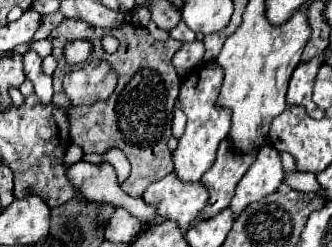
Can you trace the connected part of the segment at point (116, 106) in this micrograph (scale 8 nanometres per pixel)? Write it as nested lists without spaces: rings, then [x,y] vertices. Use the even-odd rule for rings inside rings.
[[[62,19],[62,23],[50,31],[48,41],[52,41],[52,57],[58,61],[58,69],[54,73],[54,99],[52,103],[56,107],[62,107],[68,111],[70,121],[70,143],[80,145],[84,153],[108,153],[108,149],[118,147],[128,157],[132,171],[128,179],[122,183],[122,189],[130,197],[140,197],[146,187],[150,187],[154,181],[162,179],[164,175],[172,173],[172,153],[166,147],[166,141],[170,139],[170,121],[174,111],[174,101],[178,97],[180,89],[180,77],[174,71],[170,59],[180,49],[180,41],[166,39],[156,41],[150,37],[150,33],[144,27],[138,25],[120,25],[118,29],[102,29],[92,27],[86,21],[80,19]],[[112,35],[120,41],[120,47],[116,53],[106,53],[102,49],[102,37]],[[74,39],[92,39],[94,51],[92,59],[106,59],[110,67],[118,73],[118,85],[116,91],[110,95],[110,99],[88,105],[88,107],[74,107],[64,97],[63,78],[72,71],[73,67],[62,59],[64,41]],[[60,55],[60,57],[58,57]],[[96,127],[100,131],[100,137],[96,135]]]

